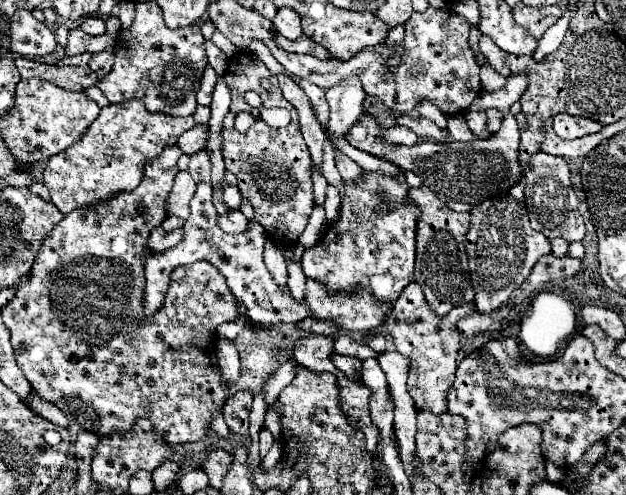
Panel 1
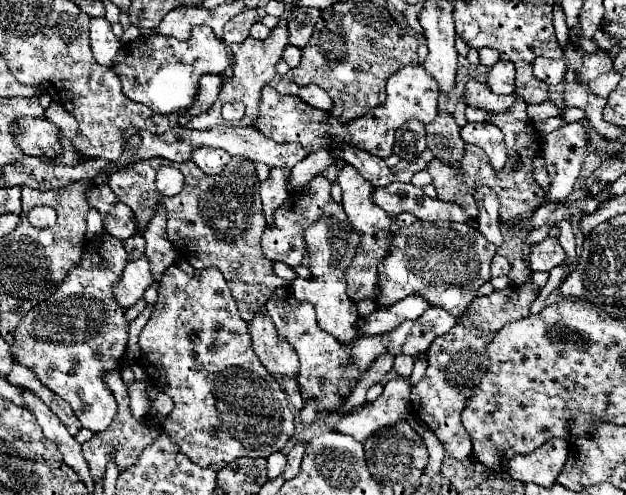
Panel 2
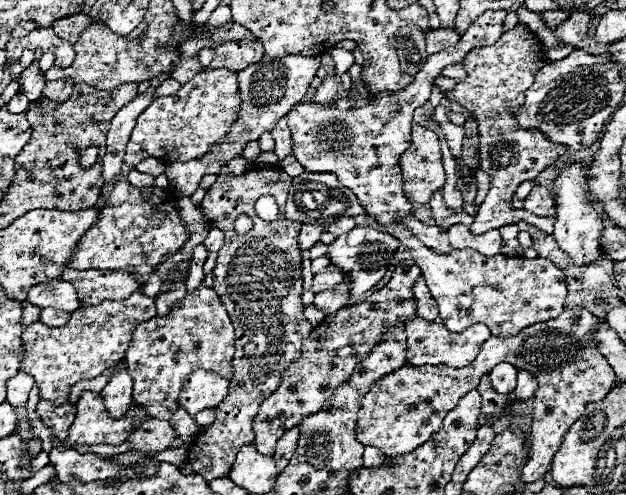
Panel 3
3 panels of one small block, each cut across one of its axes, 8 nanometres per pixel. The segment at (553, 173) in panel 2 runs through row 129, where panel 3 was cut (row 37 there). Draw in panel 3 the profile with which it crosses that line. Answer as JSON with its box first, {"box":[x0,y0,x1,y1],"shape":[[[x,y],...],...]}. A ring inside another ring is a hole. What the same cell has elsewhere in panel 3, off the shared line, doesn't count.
{"box":[554,12,590,44],"shape":[[[574,12],[570,16],[570,22],[554,28],[556,36],[566,42],[566,44],[580,44],[584,38],[586,38],[586,32],[588,32],[588,20],[590,20],[590,12]]]}

